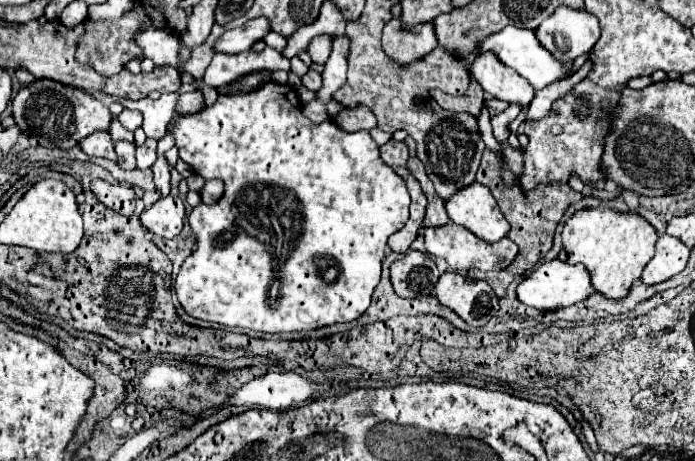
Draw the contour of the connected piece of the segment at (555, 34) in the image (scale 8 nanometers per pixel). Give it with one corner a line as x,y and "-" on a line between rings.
560,5
534,33
546,45
546,49
550,49
558,59
566,61
588,53
596,45
600,37
600,23
598,17
586,9

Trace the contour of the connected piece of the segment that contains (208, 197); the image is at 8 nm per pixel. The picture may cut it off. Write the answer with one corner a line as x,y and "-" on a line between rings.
220,179
208,180
200,190
202,203
210,205
217,202
223,195
224,183

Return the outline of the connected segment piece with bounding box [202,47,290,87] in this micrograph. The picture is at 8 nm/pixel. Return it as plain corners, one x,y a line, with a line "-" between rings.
266,47
262,53
246,51
240,55
224,55
216,53
212,63
208,65
202,81
208,87
222,87
240,79
250,71
274,71
274,69
290,69
290,59
278,53
272,47

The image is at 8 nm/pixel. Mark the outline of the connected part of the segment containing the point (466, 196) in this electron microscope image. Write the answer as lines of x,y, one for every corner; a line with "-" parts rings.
476,181
464,189
458,189
450,201
446,201
446,213
452,223
470,229
488,243
496,243
510,231
510,225
500,213
490,189

